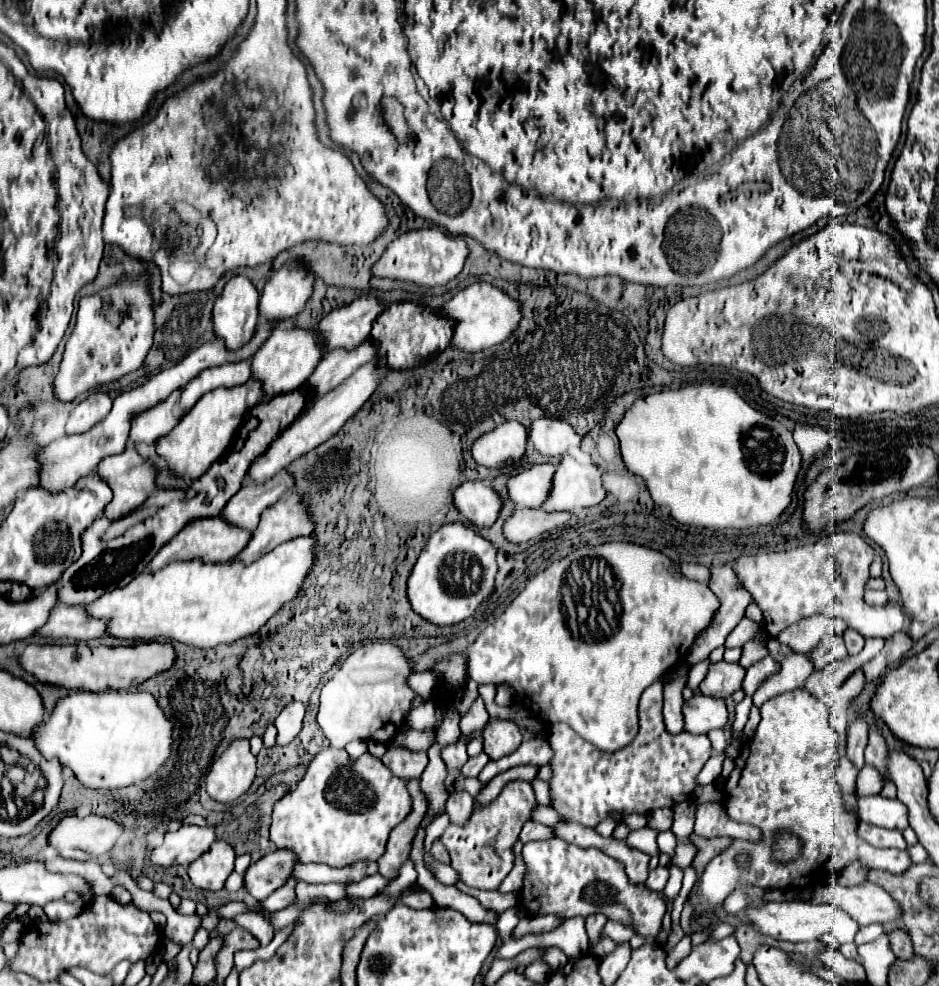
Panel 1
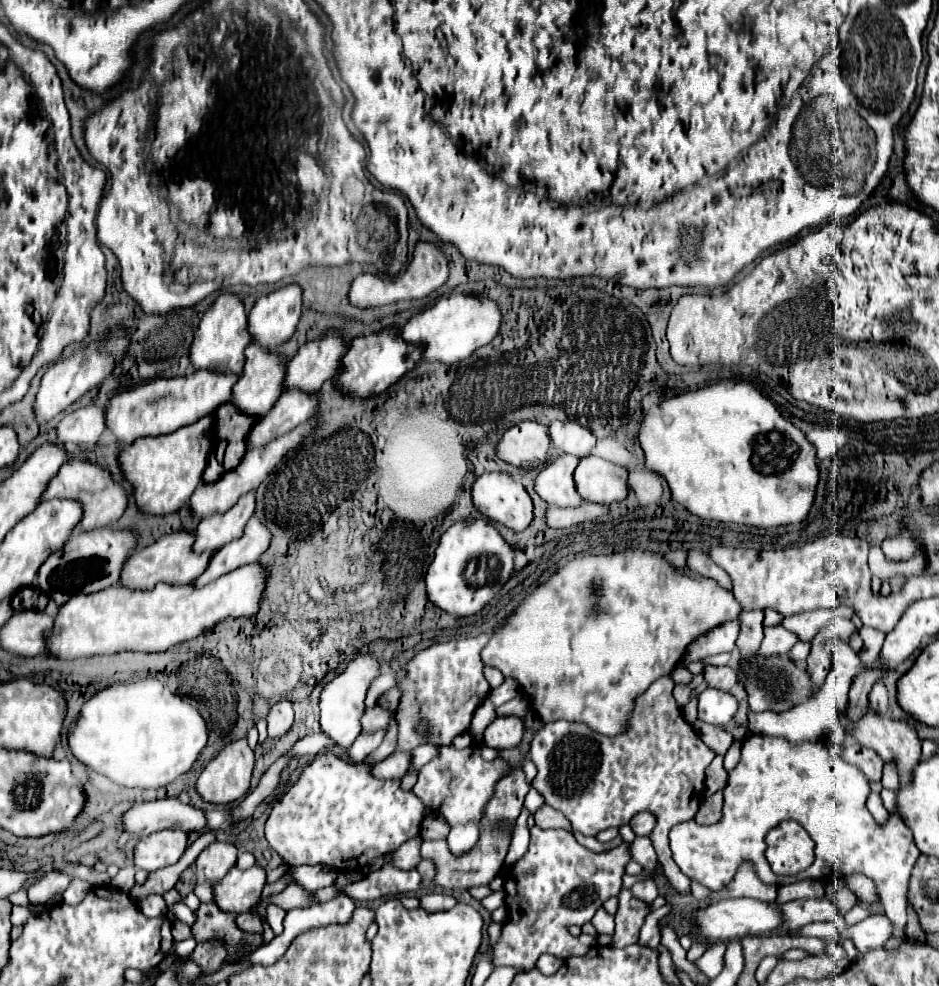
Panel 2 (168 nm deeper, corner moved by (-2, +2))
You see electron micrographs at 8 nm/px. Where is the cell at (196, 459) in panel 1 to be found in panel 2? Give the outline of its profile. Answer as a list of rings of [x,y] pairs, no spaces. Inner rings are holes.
[[[204,416],[190,426],[184,426],[172,434],[138,438],[134,444],[126,446],[118,454],[118,466],[124,478],[134,488],[134,502],[140,512],[152,516],[164,516],[178,512],[192,496],[194,488],[202,480],[208,454],[212,450],[214,418]]]

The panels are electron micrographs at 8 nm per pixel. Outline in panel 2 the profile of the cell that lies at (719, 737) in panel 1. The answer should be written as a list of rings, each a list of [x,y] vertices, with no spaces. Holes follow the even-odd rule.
[[[716,756],[706,768],[706,796],[720,792],[726,786],[726,770],[722,766],[722,756]]]

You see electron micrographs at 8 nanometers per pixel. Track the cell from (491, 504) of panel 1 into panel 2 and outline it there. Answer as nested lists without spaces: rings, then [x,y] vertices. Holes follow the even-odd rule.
[[[504,472],[482,474],[472,488],[474,506],[514,532],[522,532],[534,520],[532,498],[526,488]]]

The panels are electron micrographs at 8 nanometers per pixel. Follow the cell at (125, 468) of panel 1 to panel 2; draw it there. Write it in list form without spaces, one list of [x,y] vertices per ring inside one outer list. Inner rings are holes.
[[[78,460],[62,464],[58,474],[50,480],[46,492],[42,492],[42,502],[50,498],[70,498],[82,504],[82,520],[78,522],[76,530],[94,530],[94,528],[108,526],[122,516],[128,504],[126,492],[116,482],[112,482],[110,474],[104,468],[88,462],[78,462]]]

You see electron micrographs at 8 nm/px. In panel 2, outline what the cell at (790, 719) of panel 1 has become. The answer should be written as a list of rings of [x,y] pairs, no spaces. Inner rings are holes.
[[[752,734],[742,744],[740,762],[736,764],[734,770],[728,772],[728,786],[724,788],[724,810],[722,810],[720,822],[716,822],[712,826],[702,826],[694,820],[676,824],[668,835],[670,849],[674,852],[674,860],[676,860],[678,868],[690,880],[704,884],[712,892],[724,890],[726,884],[730,884],[734,880],[736,870],[740,868],[742,862],[748,862],[764,884],[782,884],[782,886],[798,882],[798,880],[806,880],[806,878],[818,880],[818,878],[834,876],[834,874],[840,878],[848,878],[852,874],[864,874],[870,880],[874,880],[878,894],[880,894],[880,902],[884,904],[886,916],[894,922],[894,934],[884,944],[886,948],[894,950],[904,938],[906,904],[908,904],[906,902],[906,884],[908,884],[910,872],[920,856],[920,850],[914,844],[910,828],[896,814],[890,814],[890,820],[886,824],[874,822],[872,814],[866,808],[868,794],[870,794],[870,788],[868,788],[868,780],[864,778],[864,774],[856,766],[844,762],[834,748],[830,748],[826,744],[810,744],[810,742],[792,746],[784,738]],[[782,820],[796,820],[798,824],[802,824],[804,830],[808,830],[810,838],[816,844],[814,864],[794,876],[774,874],[764,856],[764,852],[766,852],[764,838],[766,838],[768,830],[778,826]]]

